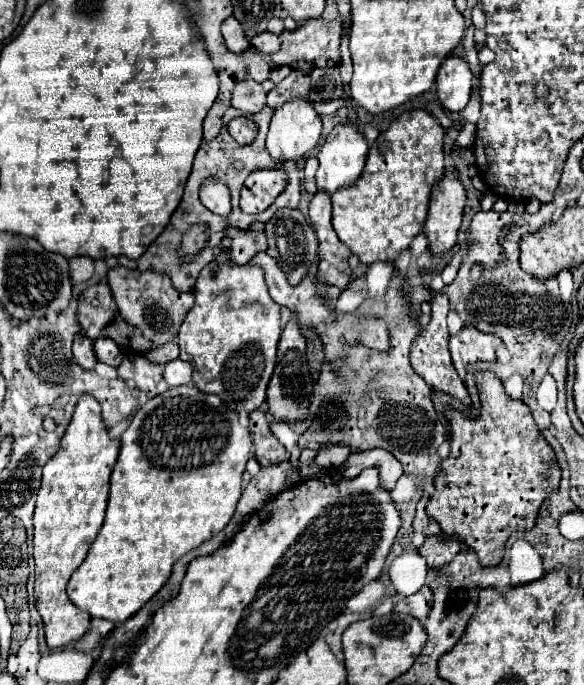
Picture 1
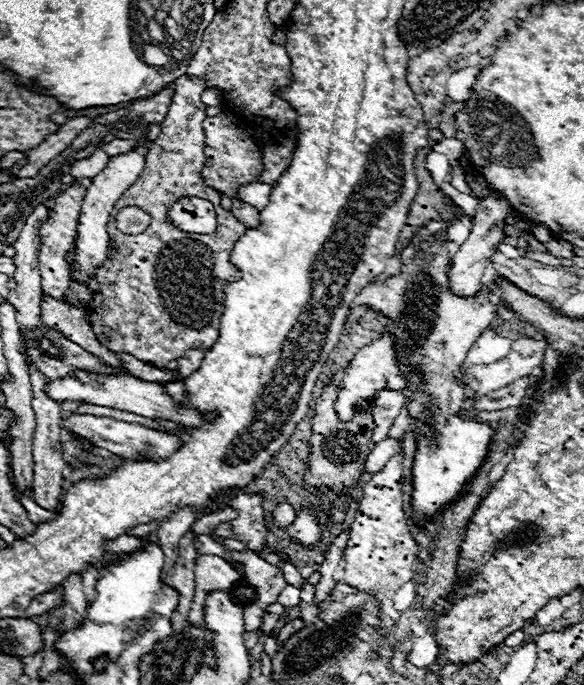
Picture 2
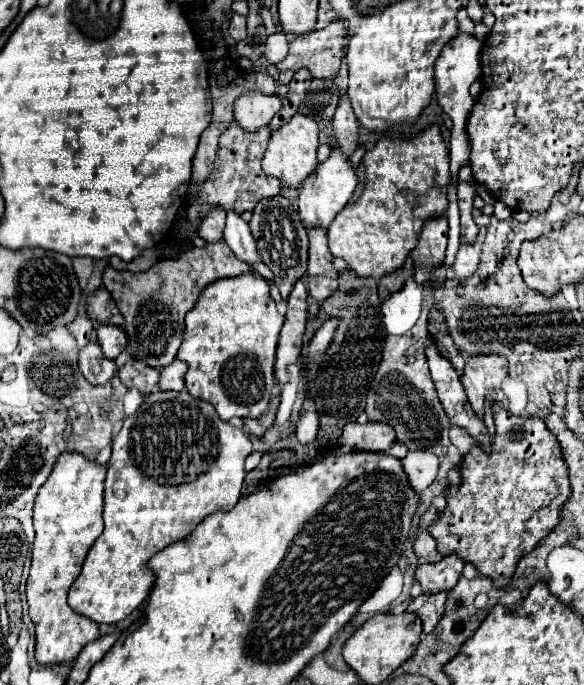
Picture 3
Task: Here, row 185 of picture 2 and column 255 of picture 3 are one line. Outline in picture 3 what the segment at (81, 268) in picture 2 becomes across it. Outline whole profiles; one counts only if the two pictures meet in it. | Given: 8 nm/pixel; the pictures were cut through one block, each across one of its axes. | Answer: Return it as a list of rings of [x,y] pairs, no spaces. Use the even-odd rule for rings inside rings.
[[[246,92],[234,104],[234,118],[244,130],[256,132],[268,126],[268,122],[280,112],[280,108],[282,98],[278,98],[276,94],[266,96],[262,92]]]

